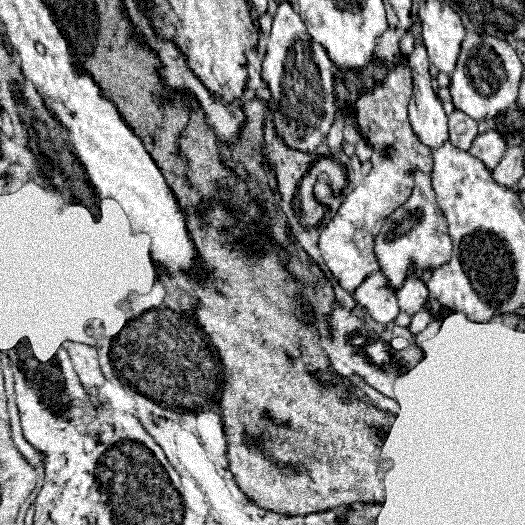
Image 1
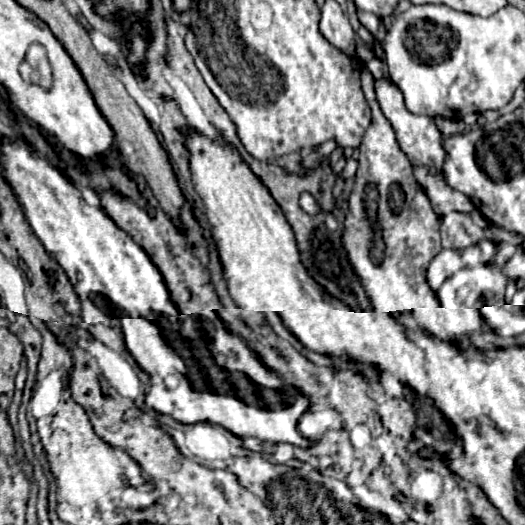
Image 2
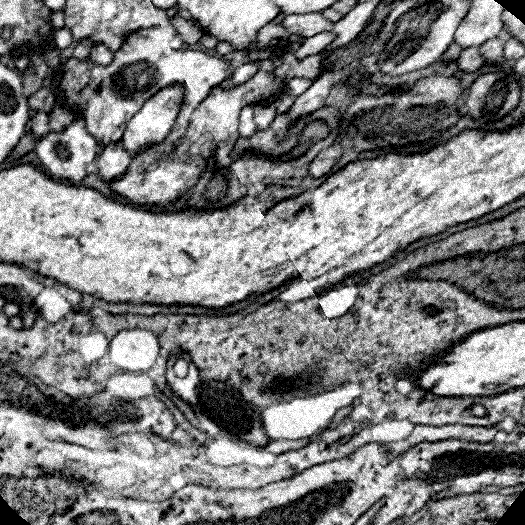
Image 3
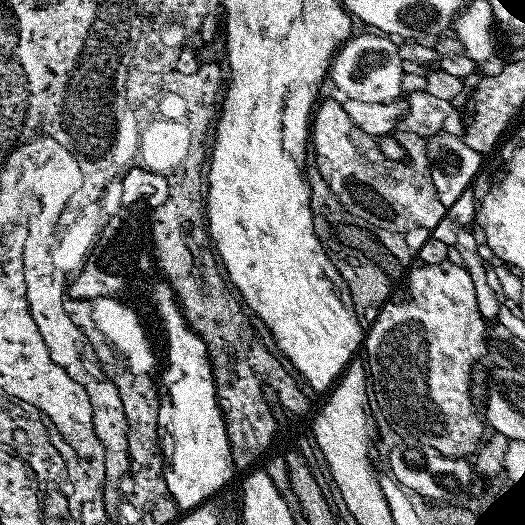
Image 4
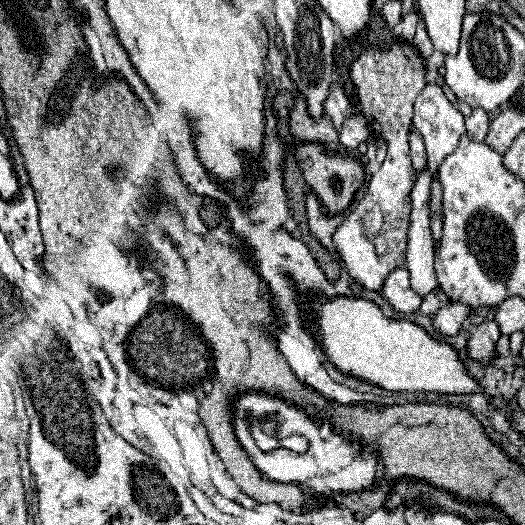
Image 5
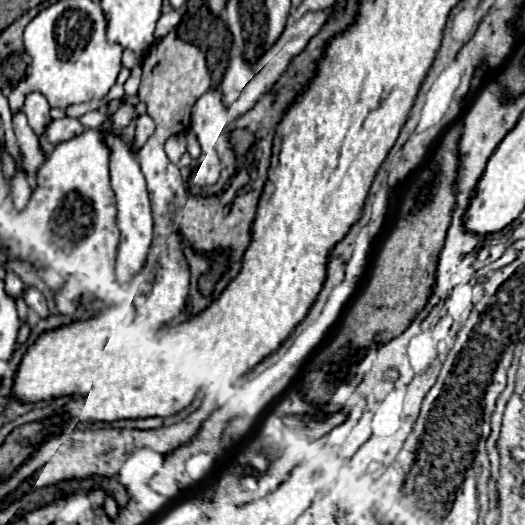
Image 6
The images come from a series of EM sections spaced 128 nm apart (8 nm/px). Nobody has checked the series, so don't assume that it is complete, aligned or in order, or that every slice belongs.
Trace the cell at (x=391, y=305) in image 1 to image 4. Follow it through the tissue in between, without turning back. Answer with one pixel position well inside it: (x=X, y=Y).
(x=380, y=117)

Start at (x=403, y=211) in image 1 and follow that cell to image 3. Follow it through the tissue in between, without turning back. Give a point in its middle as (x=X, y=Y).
(x=239, y=75)

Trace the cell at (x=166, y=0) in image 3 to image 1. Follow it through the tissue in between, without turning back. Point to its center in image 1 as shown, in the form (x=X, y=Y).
(x=489, y=148)

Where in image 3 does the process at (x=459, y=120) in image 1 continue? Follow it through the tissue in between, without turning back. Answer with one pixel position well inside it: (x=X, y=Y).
(x=137, y=4)

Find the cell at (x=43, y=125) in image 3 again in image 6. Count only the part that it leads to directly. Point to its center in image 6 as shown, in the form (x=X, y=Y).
(x=32, y=298)

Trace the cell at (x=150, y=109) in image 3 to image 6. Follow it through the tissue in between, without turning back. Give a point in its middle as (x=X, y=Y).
(x=132, y=200)

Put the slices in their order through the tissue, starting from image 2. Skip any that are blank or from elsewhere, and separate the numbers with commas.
2, 4, 3, 6, 5, 1

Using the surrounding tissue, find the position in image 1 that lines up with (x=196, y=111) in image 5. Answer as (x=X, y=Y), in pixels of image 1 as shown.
(x=192, y=120)

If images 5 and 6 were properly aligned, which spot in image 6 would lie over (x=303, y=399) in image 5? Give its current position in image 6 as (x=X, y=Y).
(x=223, y=425)

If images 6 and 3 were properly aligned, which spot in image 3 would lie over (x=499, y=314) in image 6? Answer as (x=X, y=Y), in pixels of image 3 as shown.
(x=438, y=465)

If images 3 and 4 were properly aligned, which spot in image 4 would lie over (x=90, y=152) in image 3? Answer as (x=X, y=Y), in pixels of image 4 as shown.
(x=360, y=98)

